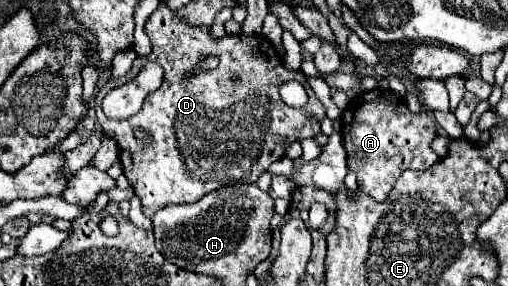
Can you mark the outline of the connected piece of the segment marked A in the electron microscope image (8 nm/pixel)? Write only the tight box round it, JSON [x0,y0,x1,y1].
[342,87,438,201]

